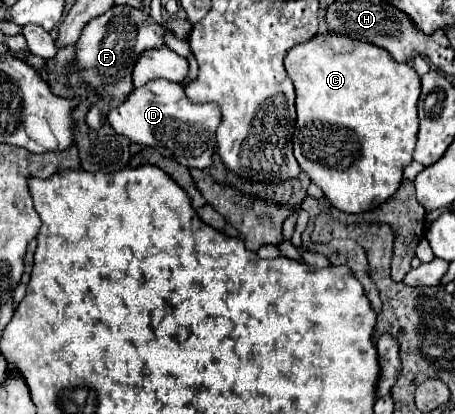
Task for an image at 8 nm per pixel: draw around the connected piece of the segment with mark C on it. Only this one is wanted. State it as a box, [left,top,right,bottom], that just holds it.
[285,34,421,214]

